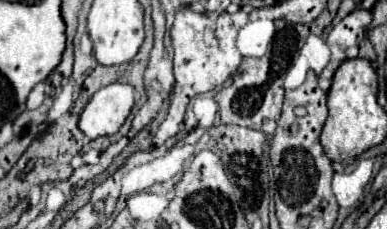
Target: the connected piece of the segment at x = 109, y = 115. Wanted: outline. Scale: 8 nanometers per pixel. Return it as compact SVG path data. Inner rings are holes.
M111 83L91 97L91 101L81 113L79 129L89 139L113 135L127 121L133 107L135 89L127 83Z

